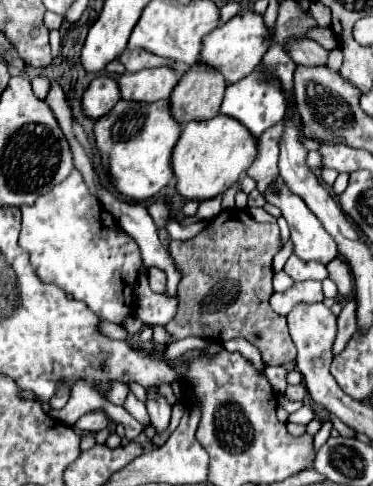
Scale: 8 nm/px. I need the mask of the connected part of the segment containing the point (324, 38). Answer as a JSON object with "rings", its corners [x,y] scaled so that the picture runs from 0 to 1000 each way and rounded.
{"rings":[[[850,56],[850,64],[839,64],[839,84],[850,84],[861,97],[871,97],[877,105],[887,105],[893,97],[903,97],[903,80],[893,76],[893,64],[877,56]]]}

